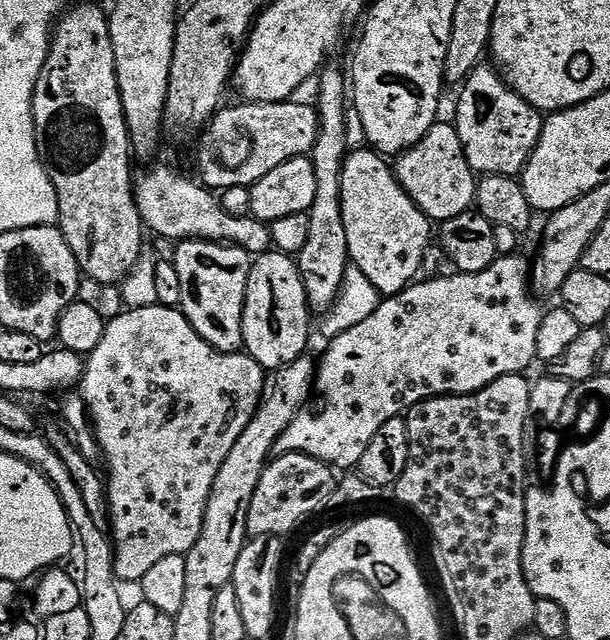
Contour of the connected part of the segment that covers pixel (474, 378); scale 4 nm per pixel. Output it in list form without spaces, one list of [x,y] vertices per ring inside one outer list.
[[[516,253],[497,257],[489,267],[482,269],[482,273],[474,273],[473,275],[451,273],[452,275],[446,276],[445,279],[432,279],[429,283],[417,281],[402,293],[381,298],[378,309],[374,309],[374,313],[370,313],[370,317],[366,317],[366,321],[362,321],[361,324],[356,325],[354,329],[350,329],[346,333],[336,335],[327,344],[328,352],[321,359],[318,359],[318,370],[314,380],[314,387],[319,394],[320,391],[324,394],[324,399],[328,404],[317,415],[308,415],[309,413],[297,415],[294,422],[282,433],[278,444],[279,450],[284,453],[297,451],[299,455],[309,455],[336,469],[339,469],[339,467],[356,469],[359,462],[362,461],[362,455],[366,452],[366,447],[370,445],[370,441],[374,440],[374,435],[378,433],[378,429],[381,429],[383,423],[390,421],[391,418],[396,416],[403,416],[405,412],[415,407],[416,404],[424,403],[428,399],[436,399],[439,395],[473,395],[482,389],[486,389],[488,385],[498,381],[500,377],[524,375],[527,372],[527,367],[531,363],[535,364],[537,362],[538,329],[542,329],[542,321],[546,311],[545,308],[540,308],[532,300],[530,263],[529,260],[527,263],[526,260],[519,259],[519,257],[520,255]]]

